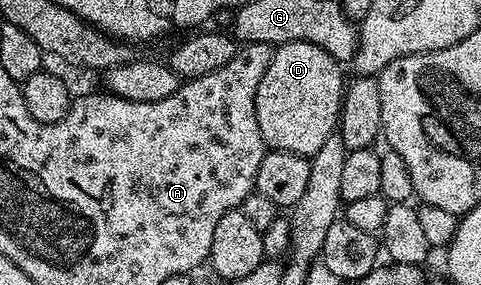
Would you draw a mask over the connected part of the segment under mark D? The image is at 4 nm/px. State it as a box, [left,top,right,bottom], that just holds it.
[255,41,347,157]

